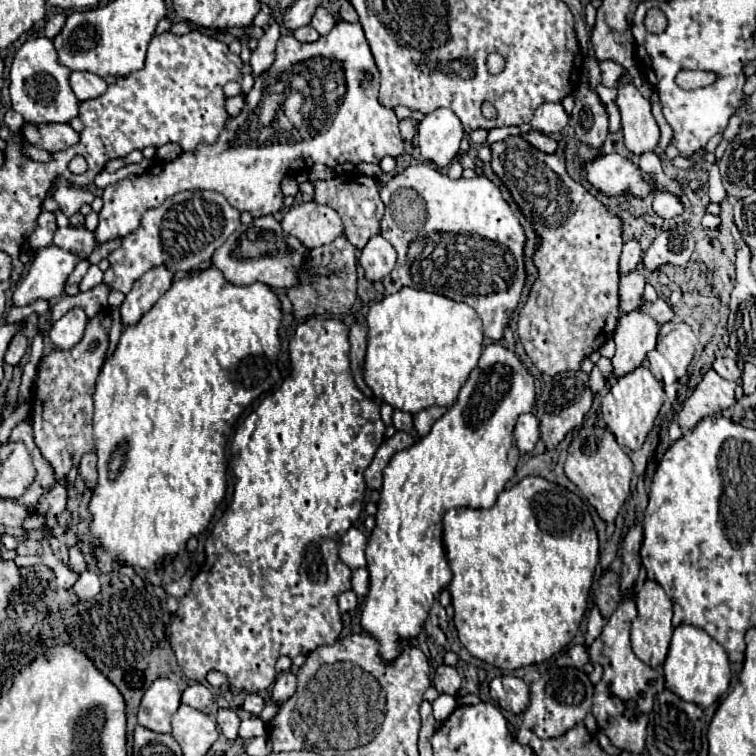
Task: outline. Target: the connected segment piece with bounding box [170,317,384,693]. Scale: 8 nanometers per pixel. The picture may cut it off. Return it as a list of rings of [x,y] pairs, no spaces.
[[[310,317],[304,323],[298,325],[294,337],[290,339],[290,375],[282,381],[282,385],[266,395],[260,405],[244,419],[244,423],[236,429],[234,439],[230,443],[230,469],[234,475],[234,499],[222,519],[214,525],[210,537],[206,539],[206,561],[204,569],[194,577],[192,589],[186,597],[180,599],[178,615],[170,623],[170,637],[172,637],[172,649],[178,657],[178,665],[182,667],[184,675],[192,681],[204,683],[206,673],[212,669],[218,669],[226,673],[228,685],[234,691],[248,691],[248,693],[262,693],[266,691],[274,679],[276,679],[276,659],[280,655],[308,655],[320,645],[332,645],[342,631],[342,617],[338,611],[338,595],[352,589],[350,579],[352,579],[352,569],[346,567],[340,557],[338,557],[338,543],[342,535],[350,529],[350,525],[360,517],[360,511],[364,507],[364,495],[366,495],[366,483],[364,483],[364,469],[370,465],[374,453],[384,441],[384,423],[380,419],[380,403],[374,399],[368,399],[362,395],[362,391],[356,387],[352,375],[350,375],[350,341],[348,341],[350,329],[338,321],[338,319],[320,319],[320,317]]]

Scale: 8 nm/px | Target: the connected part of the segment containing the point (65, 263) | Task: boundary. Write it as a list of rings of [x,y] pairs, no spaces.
[[[56,245],[38,249],[28,275],[14,289],[14,305],[24,307],[38,299],[58,299],[64,293],[66,279],[74,271],[76,263],[78,257]]]

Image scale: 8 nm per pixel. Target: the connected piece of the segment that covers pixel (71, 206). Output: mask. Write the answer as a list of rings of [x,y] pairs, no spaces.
[[[68,183],[56,185],[56,189],[52,191],[52,197],[58,201],[60,211],[66,217],[72,217],[74,213],[78,213],[84,203],[92,203],[94,201],[94,195],[88,189],[74,187],[74,185],[68,185]]]

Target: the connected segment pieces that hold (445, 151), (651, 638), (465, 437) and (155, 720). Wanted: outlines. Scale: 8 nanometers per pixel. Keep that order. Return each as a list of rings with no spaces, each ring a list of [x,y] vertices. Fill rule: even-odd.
[[[434,109],[418,125],[418,149],[424,159],[446,167],[460,151],[464,129],[450,109]]]
[[[646,581],[638,591],[636,591],[636,607],[638,607],[638,617],[632,623],[632,649],[640,661],[644,661],[650,667],[660,667],[666,659],[668,645],[674,627],[672,624],[672,605],[670,597],[664,593],[664,589],[656,581]]]
[[[502,343],[484,347],[478,367],[470,373],[460,389],[456,405],[452,405],[430,429],[426,437],[410,449],[398,451],[384,469],[384,485],[380,491],[376,527],[370,533],[366,547],[366,561],[370,571],[370,593],[366,597],[362,627],[380,641],[380,655],[392,661],[400,655],[400,639],[412,641],[422,631],[422,619],[430,611],[436,595],[448,587],[452,571],[442,541],[442,517],[454,507],[492,507],[506,481],[514,475],[520,451],[514,441],[514,425],[522,413],[530,413],[536,403],[534,377],[522,365],[518,355]]]
[[[156,679],[140,701],[138,723],[156,733],[170,733],[170,719],[178,707],[180,707],[178,685],[172,679]]]

